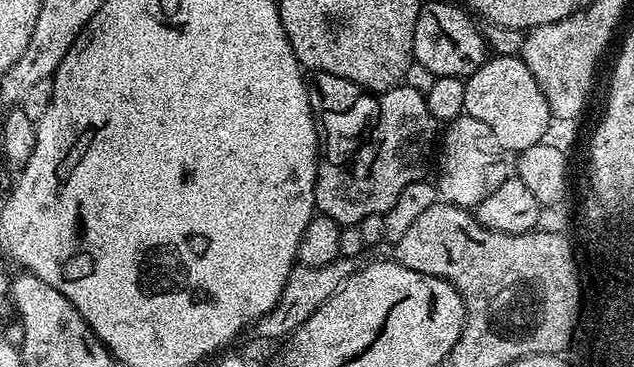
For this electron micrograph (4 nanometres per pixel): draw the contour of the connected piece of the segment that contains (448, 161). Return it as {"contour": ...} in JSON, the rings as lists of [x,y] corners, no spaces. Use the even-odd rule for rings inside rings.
{"contour":[[[462,114],[459,119],[450,121],[446,125],[446,132],[441,136],[439,144],[439,166],[437,168],[437,180],[435,179],[435,187],[442,201],[453,204],[458,208],[466,210],[474,209],[477,204],[483,201],[503,184],[505,180],[510,179],[515,164],[514,155],[507,151],[499,142],[495,140],[494,134],[483,122],[477,118]]]}

